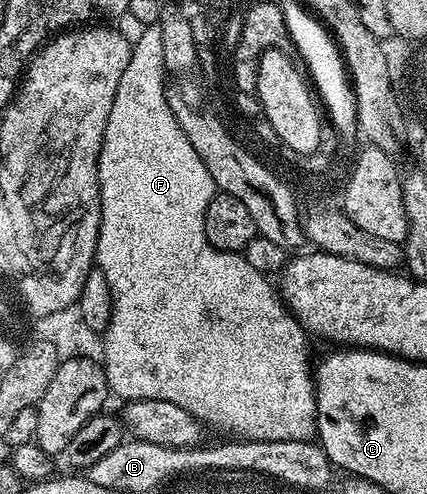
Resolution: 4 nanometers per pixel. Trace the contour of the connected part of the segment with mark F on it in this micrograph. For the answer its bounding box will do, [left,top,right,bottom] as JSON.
[95,28,317,441]

